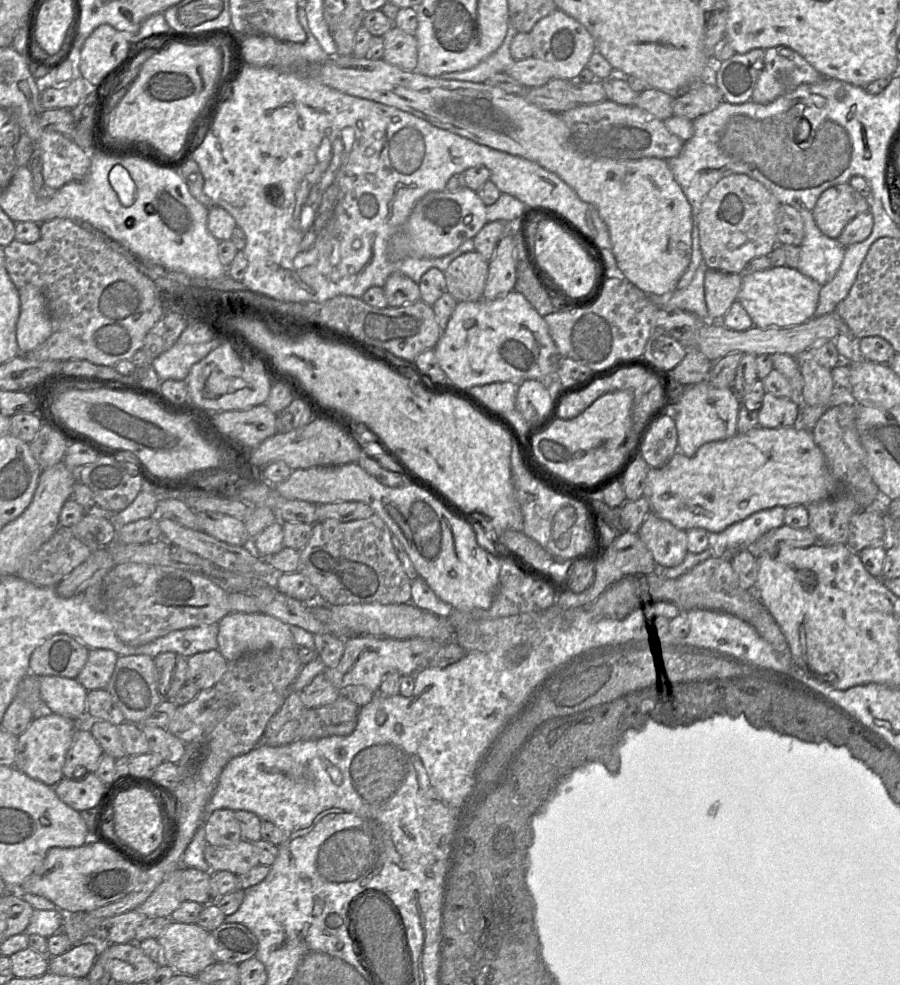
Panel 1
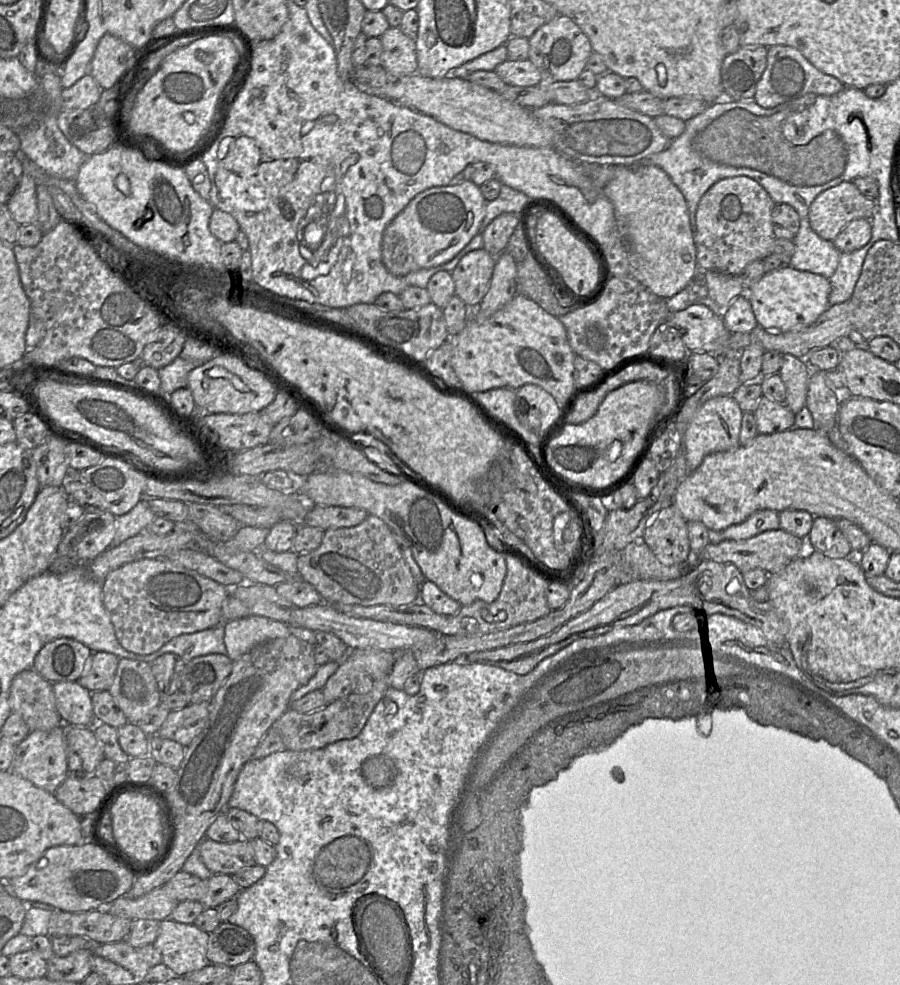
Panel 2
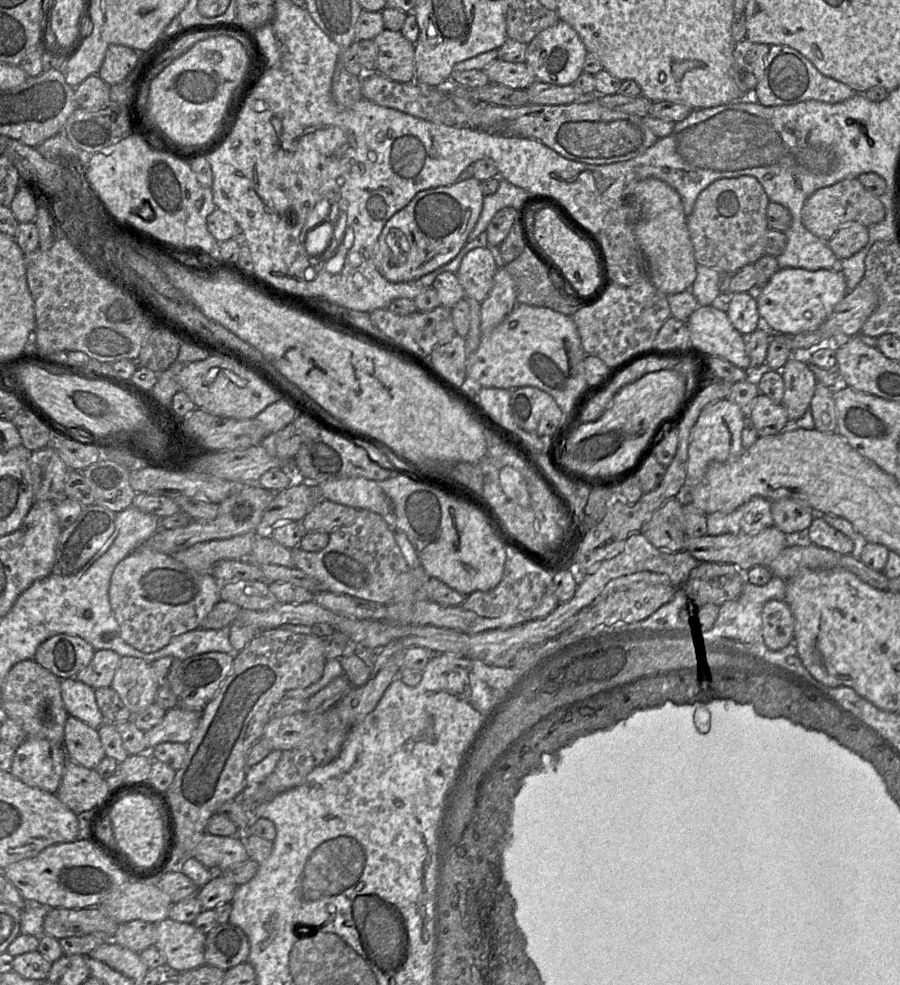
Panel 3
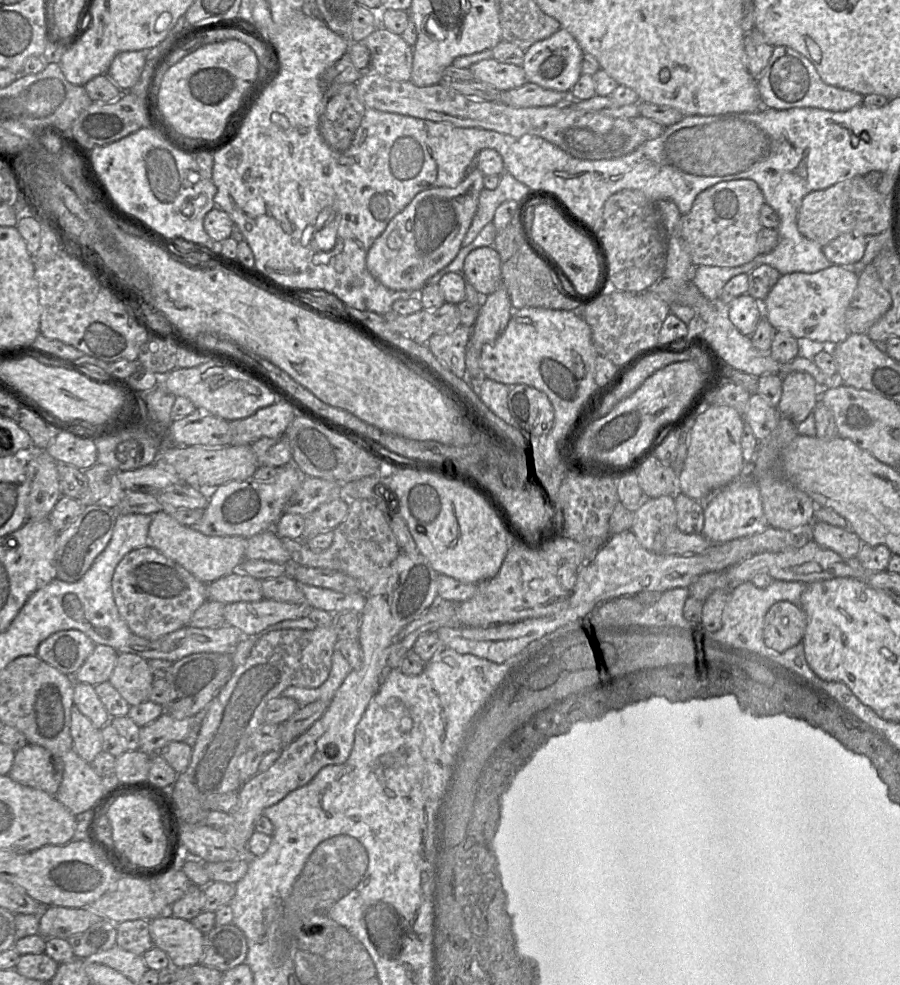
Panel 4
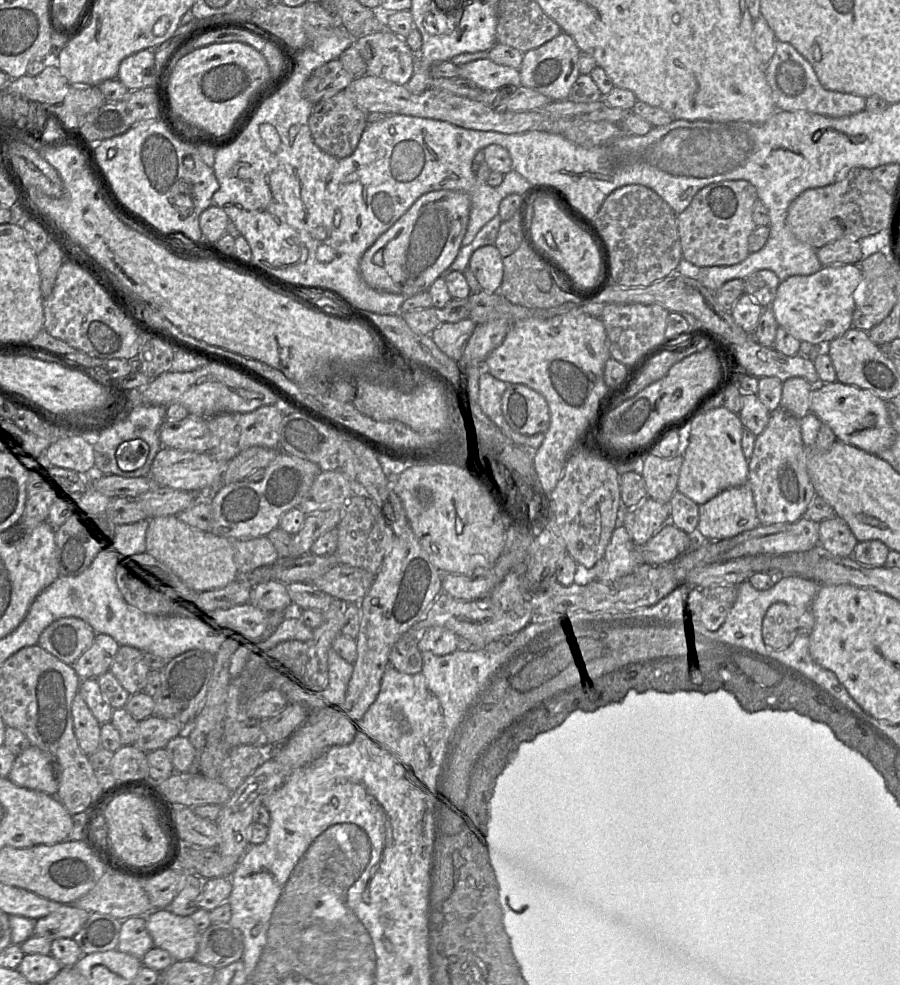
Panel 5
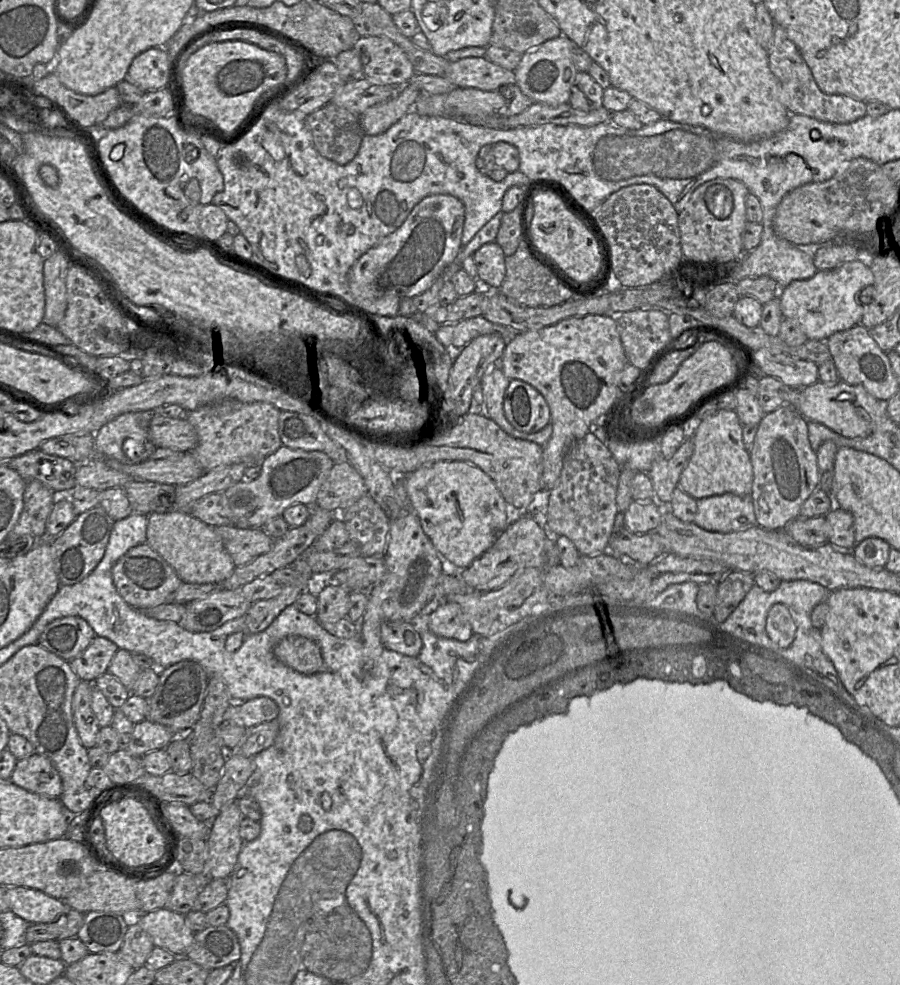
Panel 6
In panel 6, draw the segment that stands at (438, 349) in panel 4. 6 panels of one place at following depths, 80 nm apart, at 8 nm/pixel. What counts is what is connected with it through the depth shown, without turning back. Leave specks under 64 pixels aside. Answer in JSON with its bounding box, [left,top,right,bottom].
[434,316,521,355]

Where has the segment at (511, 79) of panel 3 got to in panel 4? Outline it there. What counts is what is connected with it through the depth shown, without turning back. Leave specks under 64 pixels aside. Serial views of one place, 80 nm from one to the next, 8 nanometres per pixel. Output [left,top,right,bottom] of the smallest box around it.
[469,58,528,91]

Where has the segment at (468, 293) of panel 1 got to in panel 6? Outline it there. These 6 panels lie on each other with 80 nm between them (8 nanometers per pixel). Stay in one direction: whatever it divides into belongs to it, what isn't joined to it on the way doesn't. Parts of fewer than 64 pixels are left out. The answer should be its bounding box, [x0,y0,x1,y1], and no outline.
[472,241,506,289]

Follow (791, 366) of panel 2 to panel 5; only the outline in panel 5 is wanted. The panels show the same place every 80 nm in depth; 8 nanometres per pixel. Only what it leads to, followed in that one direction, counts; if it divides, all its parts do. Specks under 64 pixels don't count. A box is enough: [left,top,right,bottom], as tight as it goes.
[780,377,814,419]

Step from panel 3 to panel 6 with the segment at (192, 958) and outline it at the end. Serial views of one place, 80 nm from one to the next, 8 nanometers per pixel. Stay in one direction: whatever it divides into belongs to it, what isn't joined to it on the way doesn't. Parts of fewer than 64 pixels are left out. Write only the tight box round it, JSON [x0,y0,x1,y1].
[138,908,195,957]

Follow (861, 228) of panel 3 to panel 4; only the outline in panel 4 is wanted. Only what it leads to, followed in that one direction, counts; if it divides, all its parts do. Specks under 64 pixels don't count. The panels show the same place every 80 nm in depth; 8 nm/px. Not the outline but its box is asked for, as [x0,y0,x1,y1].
[822,233,866,265]

